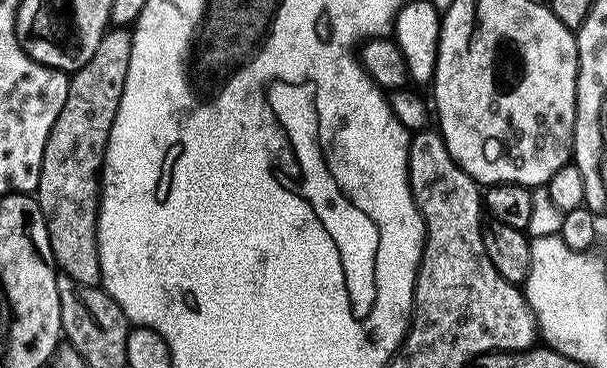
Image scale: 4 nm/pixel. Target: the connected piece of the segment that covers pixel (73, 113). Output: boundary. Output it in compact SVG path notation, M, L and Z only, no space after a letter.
M113 26L106 31L104 38L99 42L99 50L91 54L91 58L78 72L69 76L67 102L63 102L59 118L55 118L55 126L51 126L47 146L43 150L43 162L35 195L47 222L53 263L62 273L85 287L98 287L101 284L101 263L97 249L97 210L101 199L105 148L109 145L111 126L119 110L119 98L123 98L127 66L131 66L132 45L133 33L128 27Z

